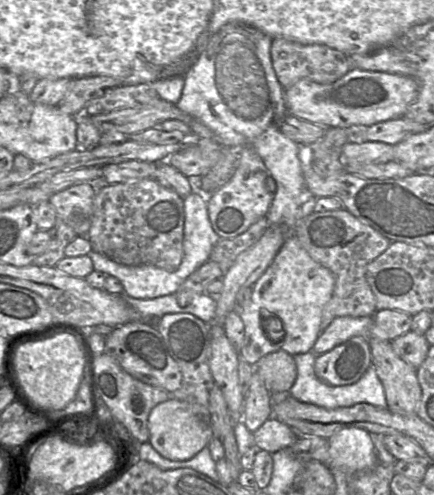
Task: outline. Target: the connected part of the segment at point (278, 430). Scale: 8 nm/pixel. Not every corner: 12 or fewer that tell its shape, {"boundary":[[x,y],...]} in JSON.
{"boundary":[[270,417],[252,433],[253,444],[272,454],[290,447],[298,435]]}

